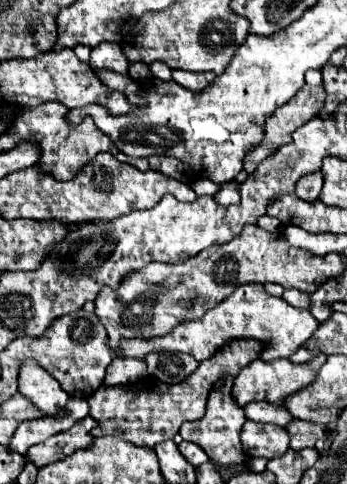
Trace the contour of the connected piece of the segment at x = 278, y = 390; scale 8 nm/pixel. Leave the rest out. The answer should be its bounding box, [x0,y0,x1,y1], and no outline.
[233,354,327,406]

